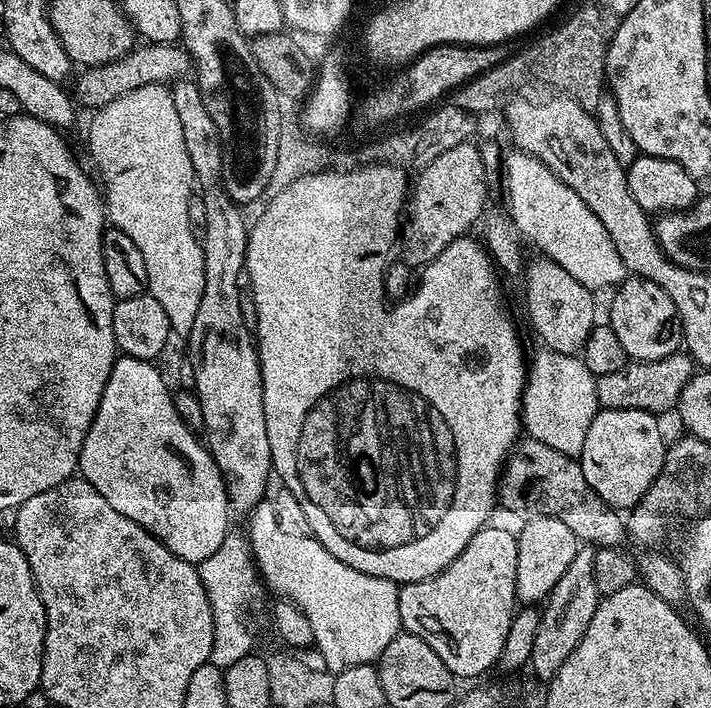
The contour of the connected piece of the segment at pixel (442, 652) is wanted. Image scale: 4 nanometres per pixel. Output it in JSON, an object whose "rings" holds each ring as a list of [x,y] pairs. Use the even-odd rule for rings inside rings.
{"rings":[[[481,528],[470,542],[466,542],[466,550],[446,566],[438,574],[426,578],[422,582],[410,582],[400,588],[398,594],[398,614],[403,631],[422,638],[446,662],[453,676],[480,676],[499,665],[502,646],[506,646],[506,634],[510,634],[510,622],[518,611],[516,599],[516,575],[518,574],[517,533],[507,532],[504,528]]]}

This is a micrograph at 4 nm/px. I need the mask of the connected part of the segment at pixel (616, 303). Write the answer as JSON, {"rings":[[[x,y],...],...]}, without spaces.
{"rings":[[[629,275],[611,296],[612,305],[608,308],[606,323],[614,330],[614,334],[618,334],[622,350],[626,350],[629,358],[657,360],[681,351],[682,333],[678,310],[662,286],[643,280],[640,276]]]}

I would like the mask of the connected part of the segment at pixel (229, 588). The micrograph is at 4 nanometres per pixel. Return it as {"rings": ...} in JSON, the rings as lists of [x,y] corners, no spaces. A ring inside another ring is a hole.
{"rings":[[[229,534],[222,546],[218,546],[218,550],[214,550],[214,554],[210,554],[210,558],[206,558],[198,567],[206,598],[210,598],[210,610],[214,614],[214,646],[210,650],[210,661],[229,665],[253,655],[248,611],[259,598],[260,588],[262,592],[262,581],[247,535]]]}

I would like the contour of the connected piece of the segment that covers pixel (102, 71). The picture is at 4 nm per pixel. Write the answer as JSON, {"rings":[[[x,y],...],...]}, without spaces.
{"rings":[[[140,42],[131,52],[114,62],[106,62],[100,68],[84,68],[76,80],[74,96],[88,110],[95,110],[114,102],[114,98],[122,98],[122,94],[130,94],[130,90],[138,90],[151,84],[171,85],[173,82],[185,79],[193,71],[194,65],[188,56],[188,51],[179,43],[150,44]]]}

